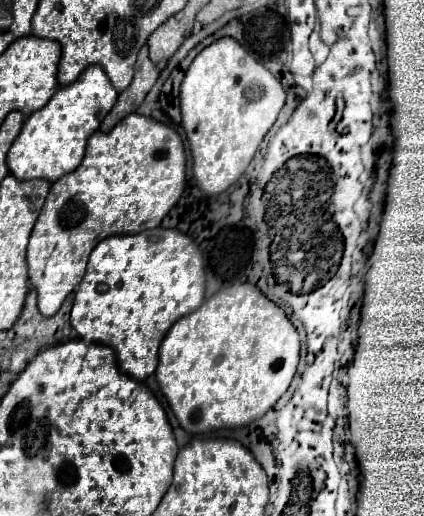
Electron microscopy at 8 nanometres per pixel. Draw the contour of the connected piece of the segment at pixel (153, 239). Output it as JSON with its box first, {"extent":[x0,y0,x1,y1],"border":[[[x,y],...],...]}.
{"extent":[70,228,204,380],"border":[[[170,228],[144,230],[140,234],[118,234],[104,238],[90,254],[86,276],[76,288],[70,324],[80,338],[108,344],[116,352],[118,368],[136,378],[146,380],[158,366],[158,346],[166,332],[182,316],[194,312],[204,302],[204,260],[200,248],[182,232]]]}

